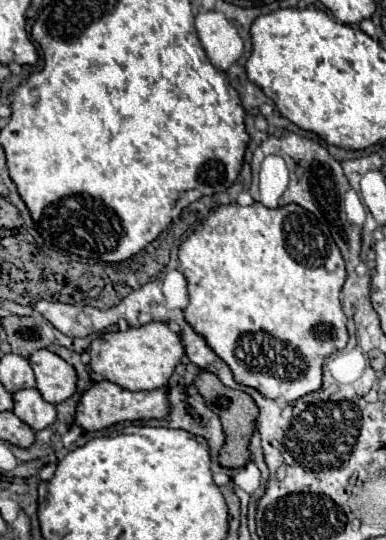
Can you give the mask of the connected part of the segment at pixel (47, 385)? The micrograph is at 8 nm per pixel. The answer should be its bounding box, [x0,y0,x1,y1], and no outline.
[29,350,75,404]

